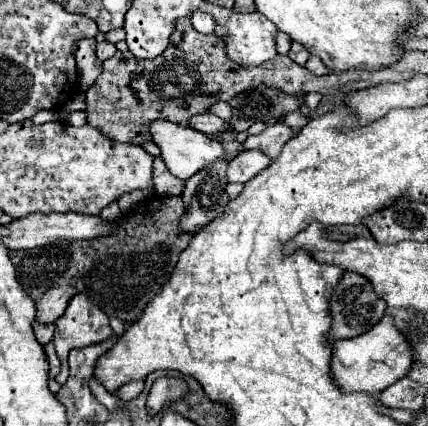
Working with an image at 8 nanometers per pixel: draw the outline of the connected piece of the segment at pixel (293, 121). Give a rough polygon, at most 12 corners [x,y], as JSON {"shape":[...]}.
{"shape":[[300,111],[287,114],[285,124],[301,129],[309,119]]}

